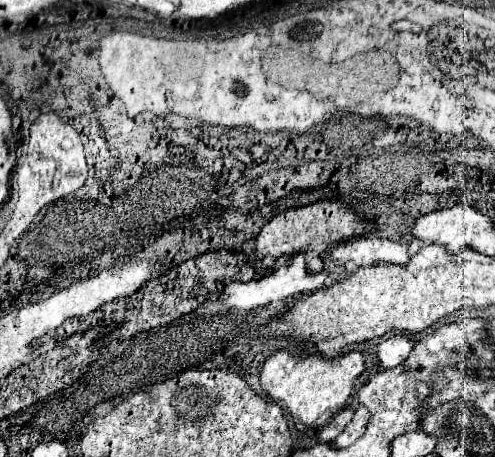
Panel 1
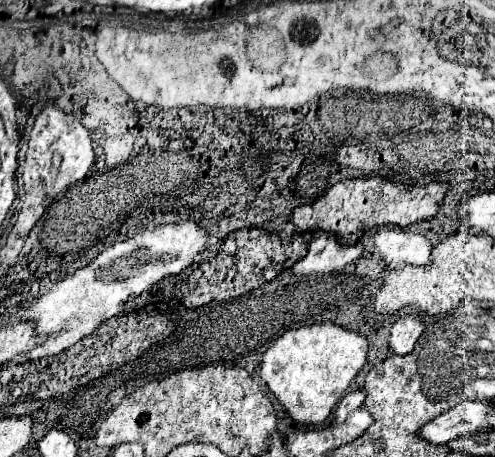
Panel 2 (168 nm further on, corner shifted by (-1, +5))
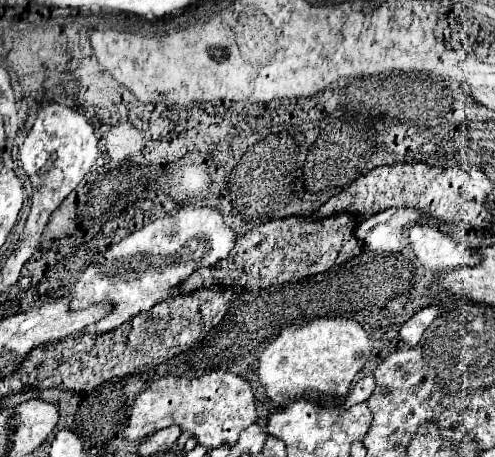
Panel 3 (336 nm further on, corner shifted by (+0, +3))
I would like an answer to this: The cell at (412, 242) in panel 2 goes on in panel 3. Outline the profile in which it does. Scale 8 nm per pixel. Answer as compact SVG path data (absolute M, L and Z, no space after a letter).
M411 226L405 230L415 258L433 272L477 264L477 256L467 242L459 242L431 226Z

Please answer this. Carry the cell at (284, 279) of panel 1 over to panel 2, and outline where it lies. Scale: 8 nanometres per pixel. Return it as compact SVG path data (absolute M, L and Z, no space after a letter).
M318 232L310 242L308 254L304 256L304 260L296 262L284 274L310 274L310 272L326 274L326 272L342 270L346 264L360 258L362 252L364 252L362 244L346 246L338 240L338 236L328 232Z

